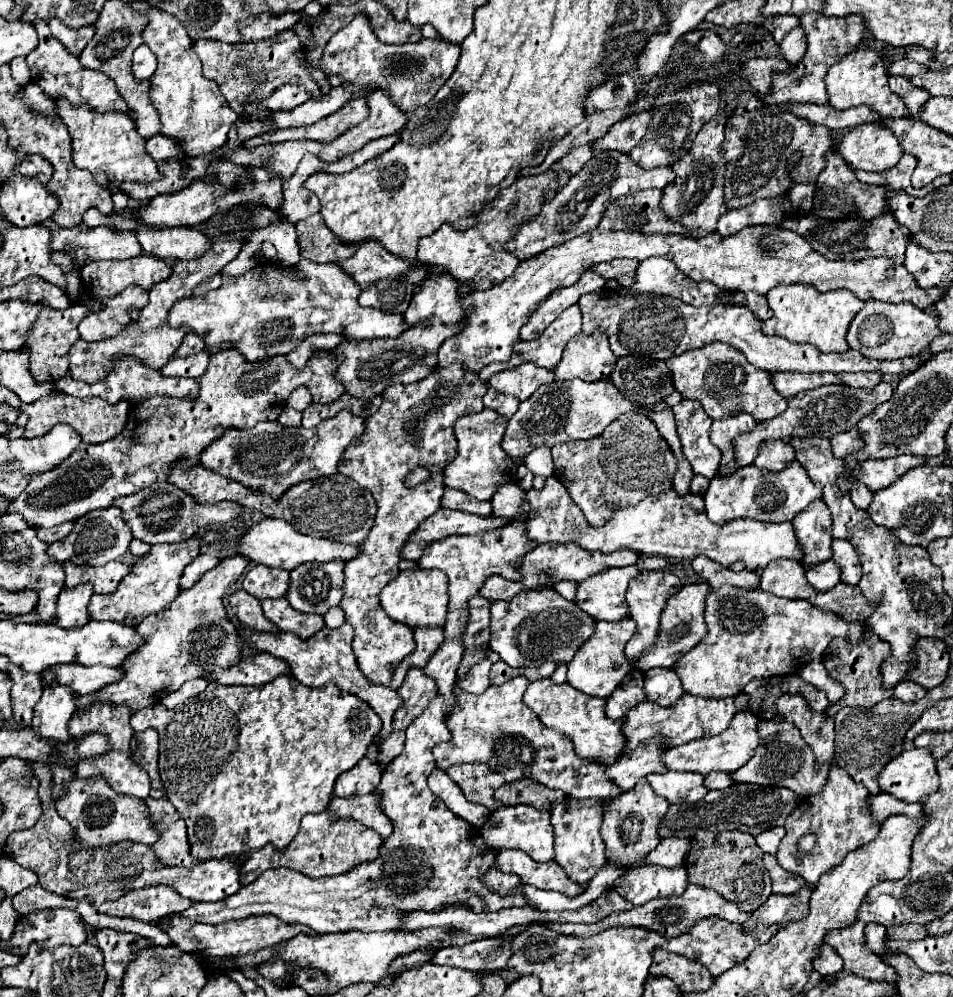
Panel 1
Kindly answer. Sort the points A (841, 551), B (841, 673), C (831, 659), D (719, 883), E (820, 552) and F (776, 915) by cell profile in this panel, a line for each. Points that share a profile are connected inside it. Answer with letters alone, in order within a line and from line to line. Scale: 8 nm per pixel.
A
B C
D
E
F

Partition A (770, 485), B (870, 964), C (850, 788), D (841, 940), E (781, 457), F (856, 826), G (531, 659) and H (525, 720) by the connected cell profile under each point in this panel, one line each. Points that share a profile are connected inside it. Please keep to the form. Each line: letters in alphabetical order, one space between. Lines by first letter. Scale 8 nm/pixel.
A
B D
C F
E
G
H

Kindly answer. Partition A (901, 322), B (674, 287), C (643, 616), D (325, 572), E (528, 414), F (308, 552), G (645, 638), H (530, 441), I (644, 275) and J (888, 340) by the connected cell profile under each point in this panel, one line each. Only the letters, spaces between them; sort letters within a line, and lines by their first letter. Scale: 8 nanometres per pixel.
A J
B I
C G
D
E H
F

